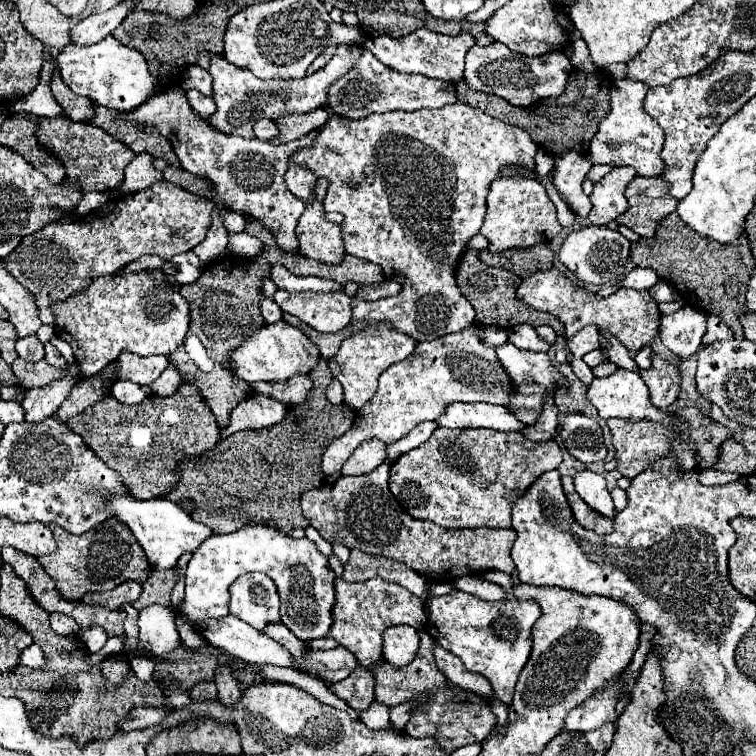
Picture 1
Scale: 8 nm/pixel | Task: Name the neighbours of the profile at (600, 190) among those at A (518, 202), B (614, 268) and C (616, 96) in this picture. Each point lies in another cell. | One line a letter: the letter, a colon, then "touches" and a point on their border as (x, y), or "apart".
A: apart
B: touches (598, 225)
C: touches (626, 166)

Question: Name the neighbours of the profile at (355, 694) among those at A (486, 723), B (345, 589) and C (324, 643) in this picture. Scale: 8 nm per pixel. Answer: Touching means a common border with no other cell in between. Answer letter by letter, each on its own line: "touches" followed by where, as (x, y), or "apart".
A: touches (375, 685)
B: touches (365, 668)
C: apart

